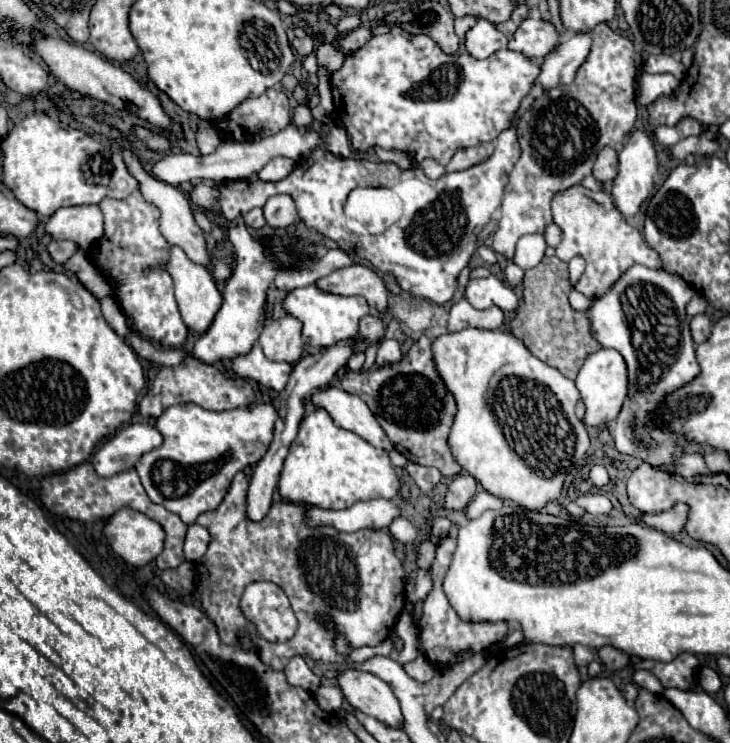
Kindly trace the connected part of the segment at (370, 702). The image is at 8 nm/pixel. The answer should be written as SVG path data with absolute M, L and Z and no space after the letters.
M348 666L336 674L336 684L344 698L360 712L380 718L388 726L402 726L402 712L394 692L372 672L362 672Z

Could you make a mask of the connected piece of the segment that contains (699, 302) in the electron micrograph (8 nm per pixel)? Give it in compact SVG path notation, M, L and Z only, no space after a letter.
M696 294L690 302L688 302L688 316L692 318L692 316L696 316L696 314L704 314L706 312L706 306L708 306L708 302L706 302L706 298L704 296L700 296L700 294Z

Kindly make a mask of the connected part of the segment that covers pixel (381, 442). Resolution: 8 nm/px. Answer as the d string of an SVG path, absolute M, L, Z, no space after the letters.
M328 386L310 394L310 402L318 408L324 408L336 426L362 436L366 442L374 444L376 448L382 450L392 448L392 442L388 440L388 436L384 434L374 414L368 410L366 402L360 396L350 394L342 388Z

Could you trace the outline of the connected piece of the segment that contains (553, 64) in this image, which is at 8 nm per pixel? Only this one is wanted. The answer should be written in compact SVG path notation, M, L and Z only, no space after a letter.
M564 28L564 34L559 34L561 39L558 46L540 64L540 74L534 84L542 90L550 90L560 84L570 84L576 76L580 62L584 62L584 58L588 56L592 44L590 34L572 33Z

